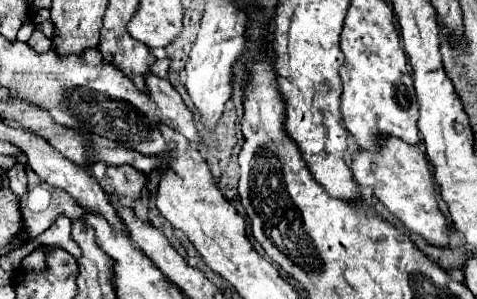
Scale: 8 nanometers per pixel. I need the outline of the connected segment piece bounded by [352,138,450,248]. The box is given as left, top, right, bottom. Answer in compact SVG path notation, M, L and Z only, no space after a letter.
M386 138L378 152L364 152L352 160L354 180L360 186L370 186L374 196L404 222L410 232L416 232L426 238L426 242L446 248L450 224L436 200L436 184L428 170L428 160L420 148L410 148L410 144L394 138Z

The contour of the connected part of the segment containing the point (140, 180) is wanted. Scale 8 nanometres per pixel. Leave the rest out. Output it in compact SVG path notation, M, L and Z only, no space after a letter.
M124 164L124 166L110 166L106 170L106 176L108 176L106 190L108 192L116 192L116 196L118 196L118 204L116 206L134 208L136 198L144 190L146 176L142 172L138 172L136 168L128 166L128 164Z

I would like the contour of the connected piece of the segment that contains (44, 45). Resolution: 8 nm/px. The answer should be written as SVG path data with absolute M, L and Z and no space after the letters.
M34 30L34 34L32 34L32 38L28 40L28 46L32 48L32 50L36 50L36 52L48 52L50 48L52 48L52 40L50 38L46 38L40 30Z

